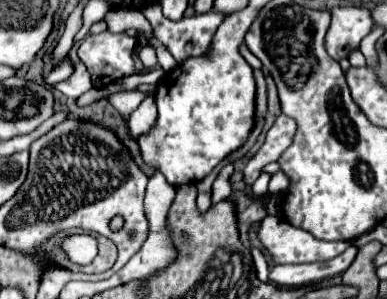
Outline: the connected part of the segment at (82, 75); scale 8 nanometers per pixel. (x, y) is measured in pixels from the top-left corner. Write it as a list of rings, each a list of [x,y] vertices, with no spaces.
[[[74,59],[74,71],[68,79],[60,81],[54,85],[60,93],[64,93],[66,97],[78,97],[82,93],[86,93],[88,89],[92,89],[92,81],[90,75],[86,71],[86,67],[80,63],[80,59]]]

